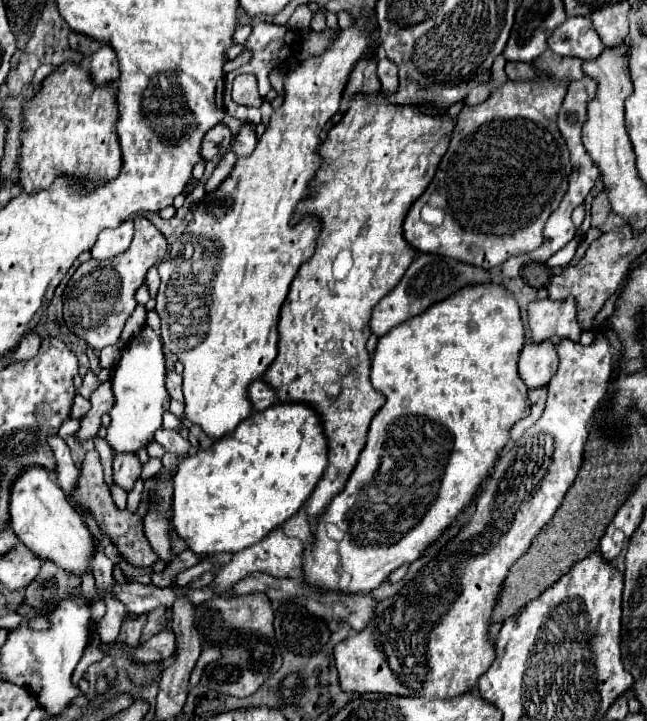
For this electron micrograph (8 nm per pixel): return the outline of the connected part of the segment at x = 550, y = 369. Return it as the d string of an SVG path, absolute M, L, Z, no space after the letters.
M553 340L543 342L525 342L519 354L519 376L527 388L547 386L549 378L557 372L559 356Z

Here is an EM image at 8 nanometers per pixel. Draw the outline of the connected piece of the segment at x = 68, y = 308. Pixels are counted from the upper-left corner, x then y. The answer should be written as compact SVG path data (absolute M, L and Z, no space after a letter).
M135 218L135 238L131 246L107 260L87 260L83 262L65 286L63 294L63 318L67 328L85 340L91 348L103 350L109 344L117 344L127 318L133 314L137 302L135 292L145 282L145 274L153 264L167 258L165 236L145 218Z

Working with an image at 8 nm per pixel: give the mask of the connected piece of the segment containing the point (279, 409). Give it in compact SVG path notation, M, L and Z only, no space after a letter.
M277 402L269 410L253 412L233 434L215 440L209 452L183 458L173 474L173 526L187 546L201 556L237 552L253 546L291 518L311 496L327 466L327 436L321 416L307 404Z

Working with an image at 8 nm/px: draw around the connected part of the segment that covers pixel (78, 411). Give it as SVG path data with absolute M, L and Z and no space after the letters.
M81 394L75 396L75 404L73 404L73 418L81 418L85 412L89 412L91 402L87 398L83 398Z

